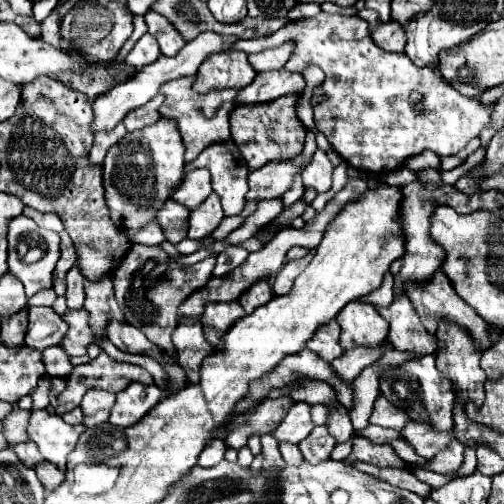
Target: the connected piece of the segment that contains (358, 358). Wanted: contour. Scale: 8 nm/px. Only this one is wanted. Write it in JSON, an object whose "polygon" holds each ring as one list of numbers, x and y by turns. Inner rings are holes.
{"polygon":[[381,343,377,347,353,347,345,351,341,357,337,357,331,365,333,365,333,371,343,381,353,381,361,373,361,369,373,365,379,357,383,357,391,349,393,347,389,343]]}

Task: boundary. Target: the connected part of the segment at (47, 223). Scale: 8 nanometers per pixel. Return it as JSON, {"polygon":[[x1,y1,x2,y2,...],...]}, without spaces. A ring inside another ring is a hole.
{"polygon":[[25,207,23,209,23,215,25,217,31,217,37,225,41,225,43,229,51,229,51,231,57,231,61,233,63,231,63,223,61,223,60,217,55,213,41,213,37,209,31,209,31,207]]}

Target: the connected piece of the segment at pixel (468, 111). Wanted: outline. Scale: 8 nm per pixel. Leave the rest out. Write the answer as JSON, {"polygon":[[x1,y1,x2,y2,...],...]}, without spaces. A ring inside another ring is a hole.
{"polygon":[[319,13,309,19,289,21,279,31,269,33,267,37,251,37,251,39,237,39,229,49,231,51,245,51,245,53,257,53,265,49,273,49,277,45,293,41,293,53,289,61,285,63,285,69,289,71,303,71,305,67,317,65,325,73,325,81,319,85,319,89,325,93,325,101,317,103,313,107,315,111,315,125,317,131,321,131,331,147,357,171,365,175,379,175,395,171,405,163,405,159,413,155,421,155,425,151,433,151,437,157,449,157,457,155,465,145,479,137,479,133,487,127,491,127,491,113,495,103,487,105,479,97,465,97,453,89,453,85,447,85,447,81,431,67,417,67,405,53,389,53,379,49,369,33,369,25,359,15,329,15],[417,91,423,95,421,101,413,103,409,95]]}

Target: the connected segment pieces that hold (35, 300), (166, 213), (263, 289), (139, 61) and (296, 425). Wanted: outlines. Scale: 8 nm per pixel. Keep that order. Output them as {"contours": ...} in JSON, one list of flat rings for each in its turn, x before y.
{"contours":[[[41,289,41,293,35,293,33,297,27,299,27,305,29,307,35,307,35,305,45,305,45,307,51,307,57,299,57,293,53,289]],[[169,199,167,205,161,209,161,213,157,215,157,223,163,225,169,221,187,221,187,217,189,217,189,211,183,205]],[[257,281,239,297,239,303,243,305,245,311,251,313,253,309,257,309,257,305,265,305,271,297,273,297,273,289,269,281]],[[145,33,145,35,135,43,135,47,129,51,129,55,125,57,125,63,141,69,141,67,153,63,159,55,161,55,161,51,159,51,159,45,157,45,155,37,149,35,149,33]],[[299,401,289,409,289,413,273,431,273,435,277,441,289,441,297,445,311,433,313,427,315,423,311,421,311,405,305,401]]]}

